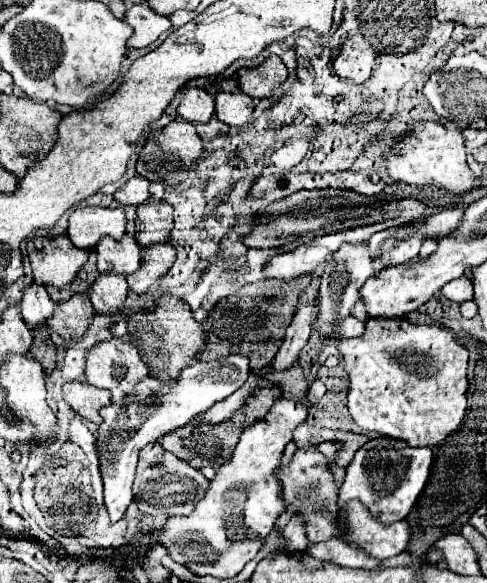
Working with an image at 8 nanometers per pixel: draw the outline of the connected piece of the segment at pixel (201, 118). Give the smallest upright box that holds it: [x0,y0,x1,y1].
[177,87,215,123]

